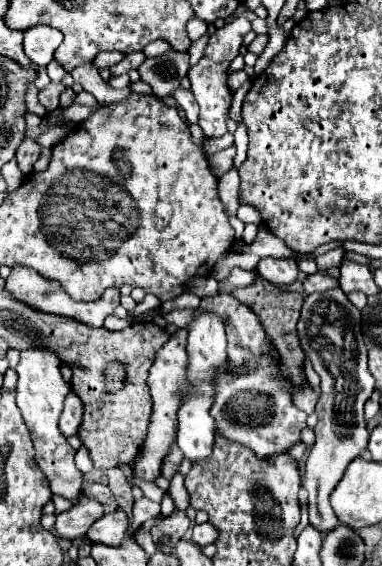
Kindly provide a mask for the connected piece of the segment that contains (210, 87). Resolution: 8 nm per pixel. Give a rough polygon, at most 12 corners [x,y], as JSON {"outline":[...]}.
{"outline":[[247,17],[217,29],[189,69],[199,125],[209,139],[227,133],[231,93],[225,71],[239,55]]}

